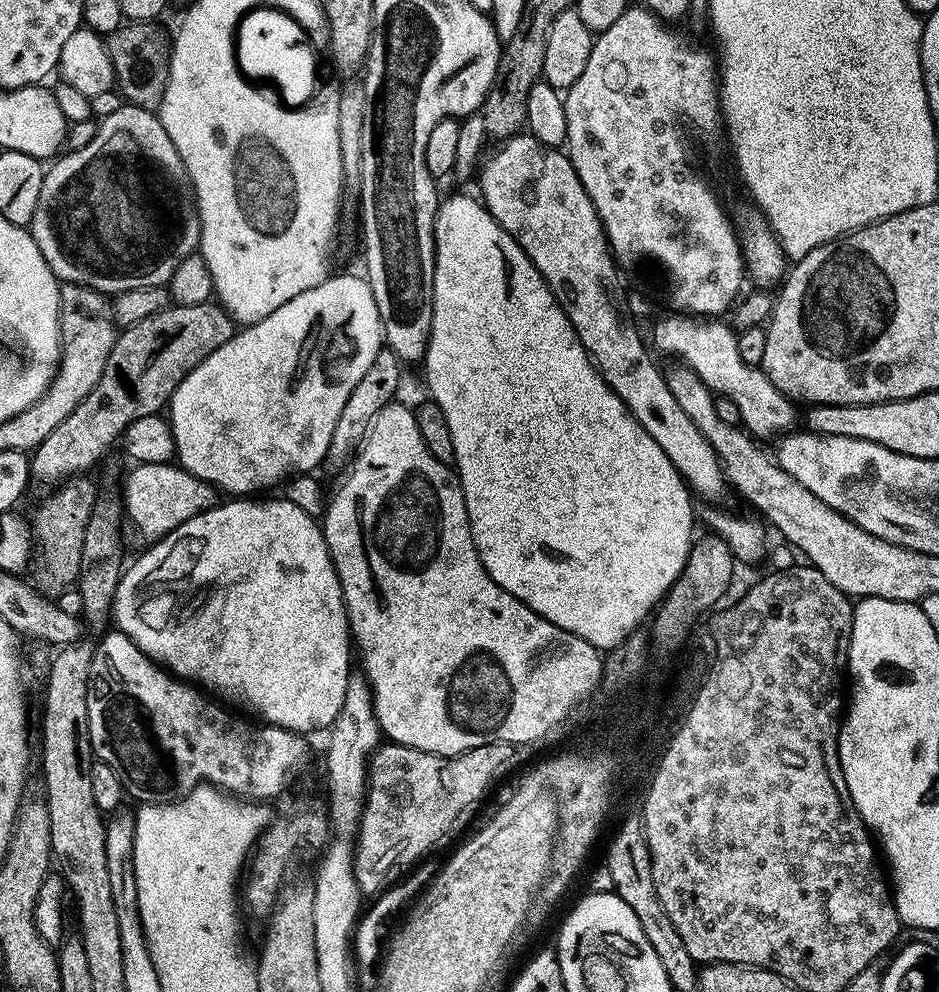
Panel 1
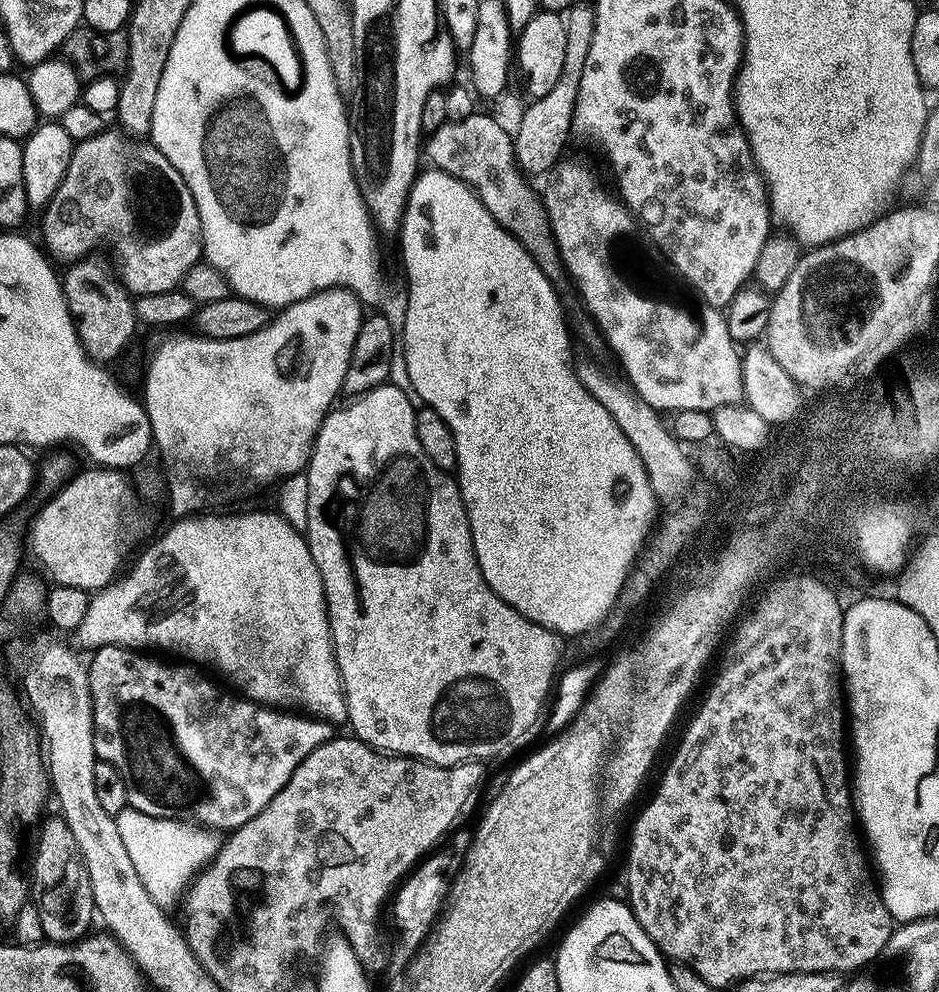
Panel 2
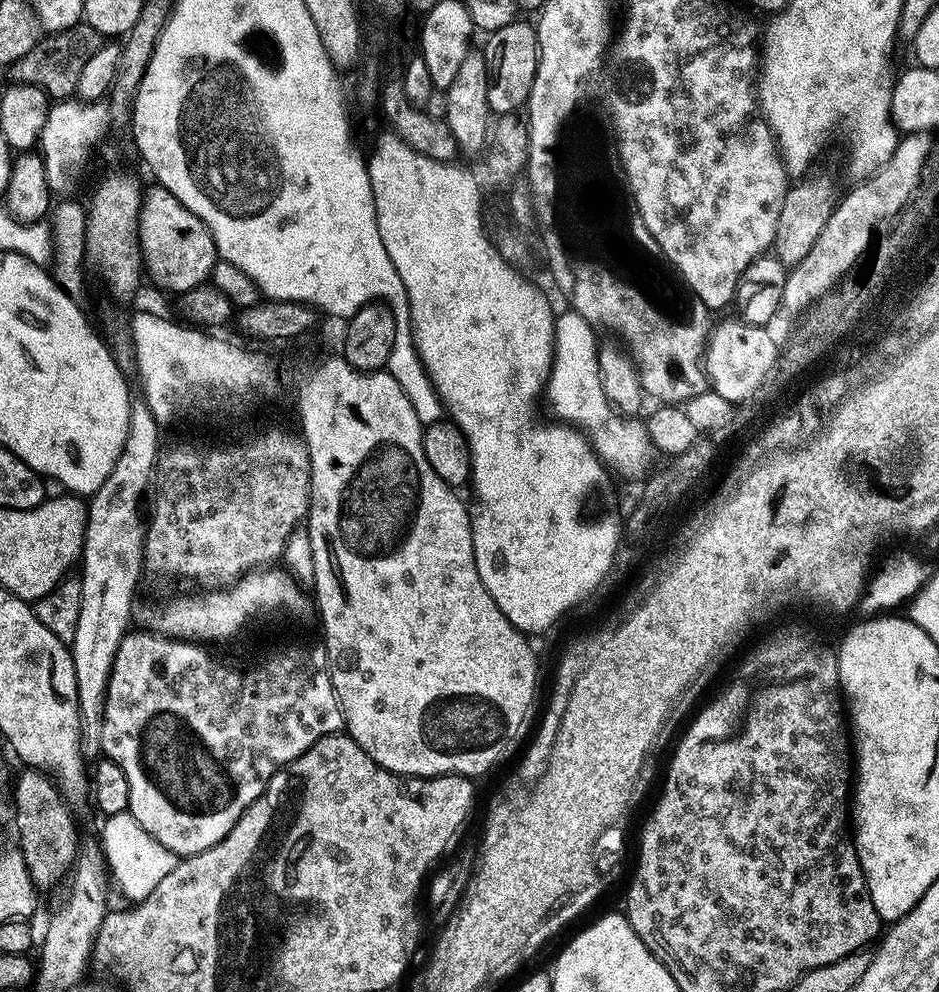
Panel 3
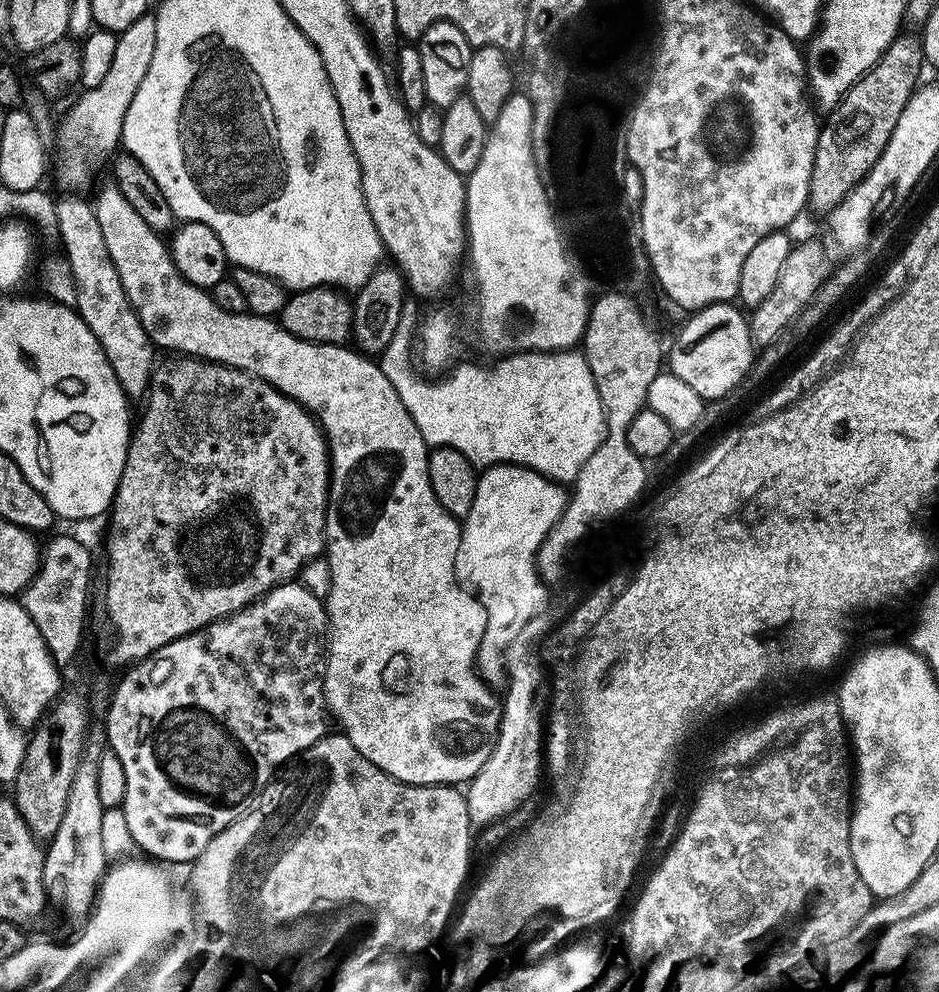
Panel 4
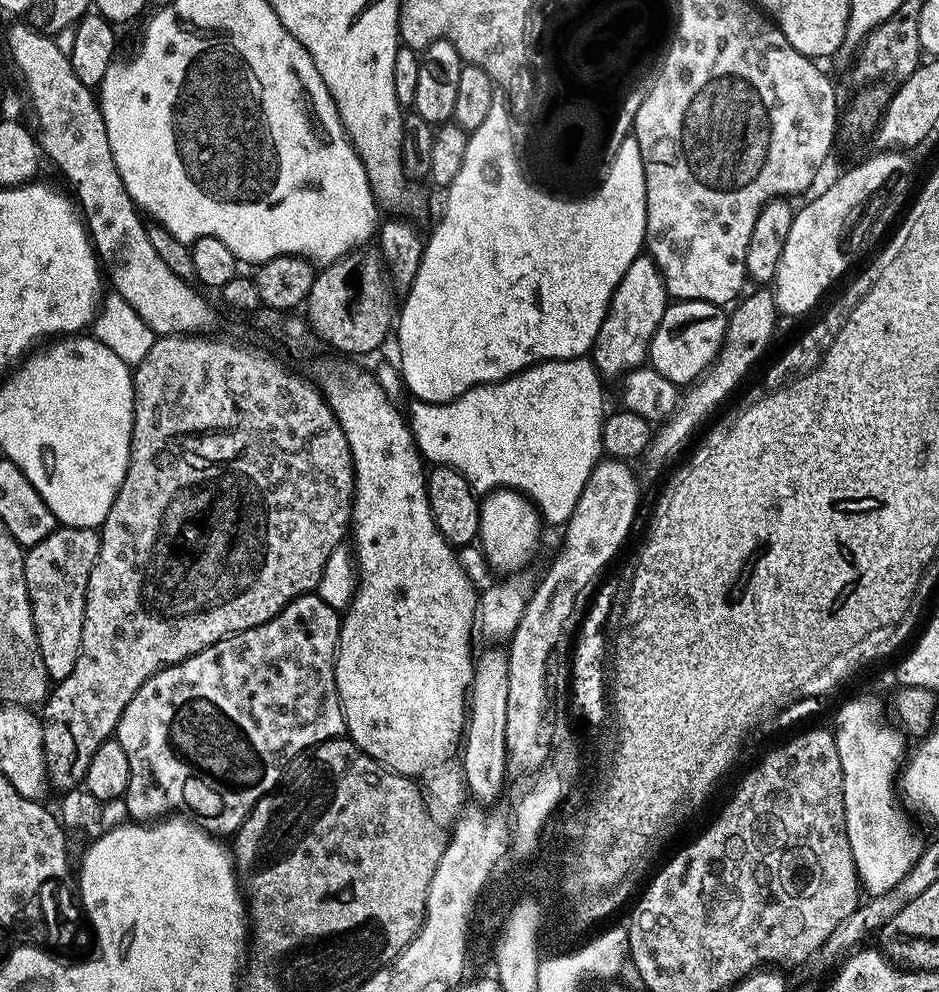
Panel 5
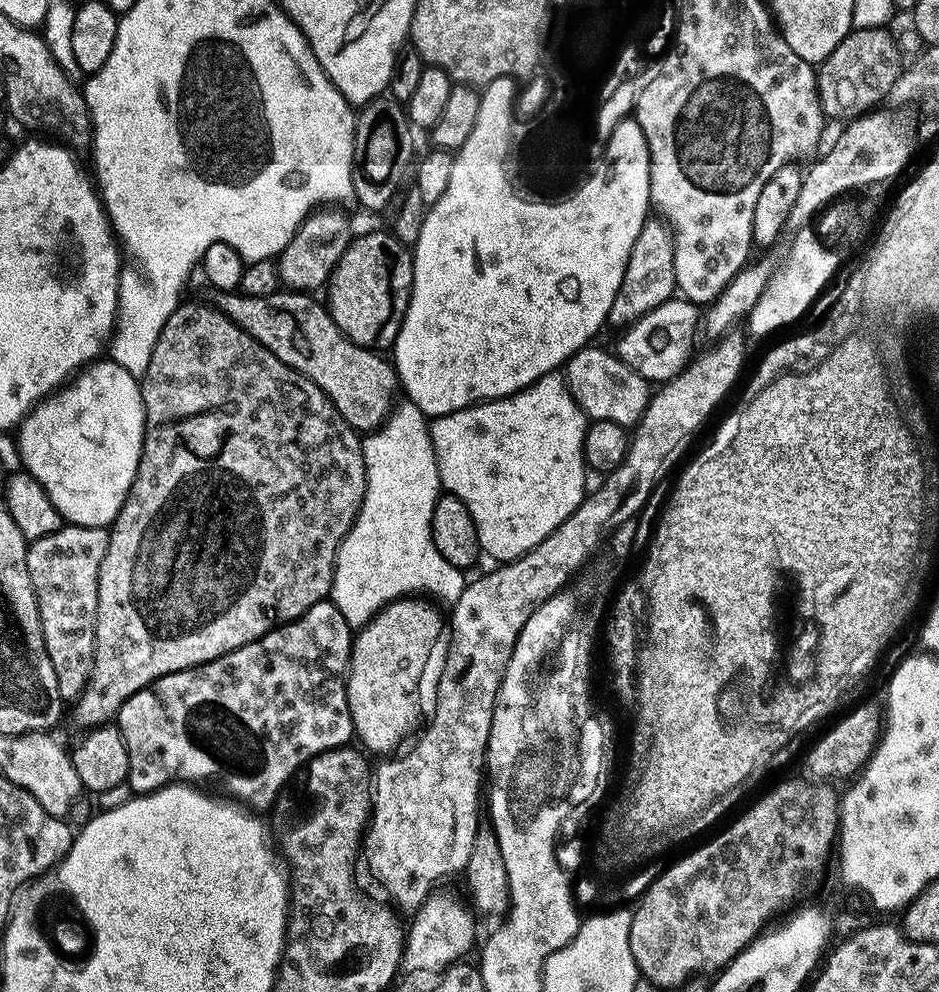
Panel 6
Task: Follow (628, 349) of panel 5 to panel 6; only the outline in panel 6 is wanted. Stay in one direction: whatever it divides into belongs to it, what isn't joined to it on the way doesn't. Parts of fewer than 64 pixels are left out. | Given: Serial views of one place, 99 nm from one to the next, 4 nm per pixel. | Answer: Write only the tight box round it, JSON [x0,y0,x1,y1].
[608,218,676,326]

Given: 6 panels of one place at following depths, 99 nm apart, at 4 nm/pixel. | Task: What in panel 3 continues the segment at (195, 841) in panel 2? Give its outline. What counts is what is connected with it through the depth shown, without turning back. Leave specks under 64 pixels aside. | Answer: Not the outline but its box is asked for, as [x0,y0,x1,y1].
[102,811,178,901]

